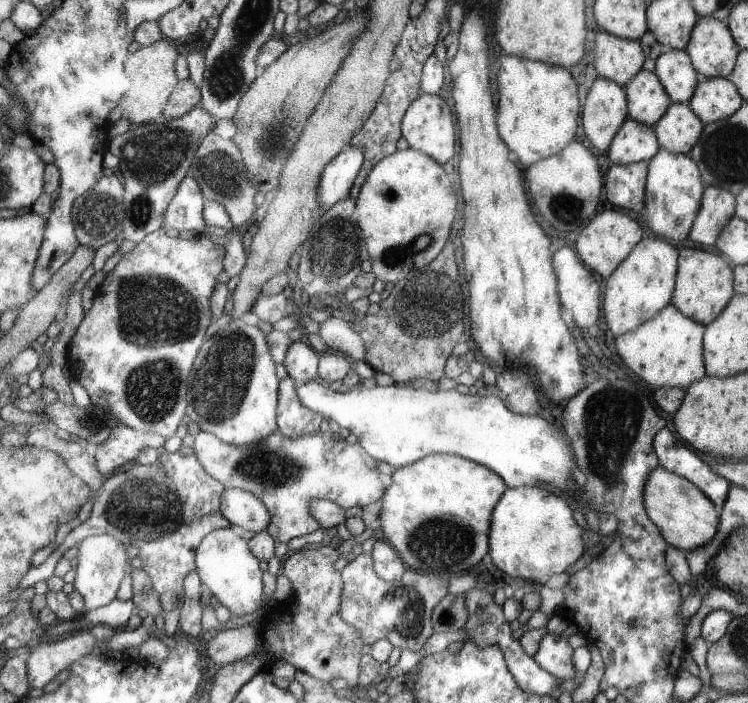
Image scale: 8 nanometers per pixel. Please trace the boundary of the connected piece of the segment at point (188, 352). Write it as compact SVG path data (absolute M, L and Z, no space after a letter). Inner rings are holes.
M161 228L148 234L130 252L122 255L116 268L106 275L94 294L92 308L86 312L70 340L66 364L72 367L73 379L90 395L93 404L103 407L122 422L142 433L170 436L186 410L189 376L194 369L196 352L210 326L210 296L214 296L217 277L223 271L227 250L216 246L204 234L192 240L169 238Z

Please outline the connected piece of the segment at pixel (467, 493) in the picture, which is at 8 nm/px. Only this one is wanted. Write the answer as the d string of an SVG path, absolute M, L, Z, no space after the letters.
M433 453L393 471L387 493L381 498L380 528L407 569L434 576L459 576L479 564L489 552L491 515L506 490L504 480L486 466L459 455Z

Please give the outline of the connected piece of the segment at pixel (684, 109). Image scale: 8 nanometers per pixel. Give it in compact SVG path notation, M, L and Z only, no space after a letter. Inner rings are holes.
M672 103L656 125L659 148L689 155L703 135L704 124L686 103Z

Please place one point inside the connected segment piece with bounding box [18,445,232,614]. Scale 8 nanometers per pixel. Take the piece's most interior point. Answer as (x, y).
(165, 510)

